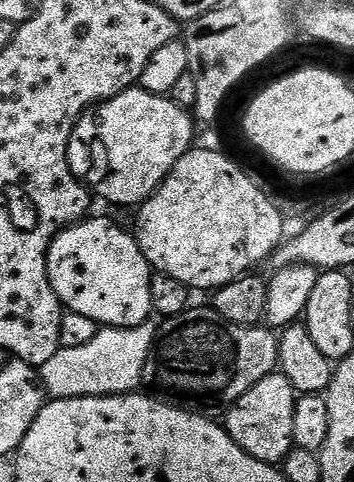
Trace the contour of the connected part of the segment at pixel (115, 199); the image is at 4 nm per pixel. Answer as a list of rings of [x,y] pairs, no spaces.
[[[140,86],[121,91],[105,103],[98,103],[85,112],[75,125],[69,139],[69,167],[76,179],[81,180],[94,196],[106,204],[136,208],[152,197],[154,191],[171,173],[171,169],[194,146],[195,119],[186,108],[175,105],[172,98],[152,95]]]

